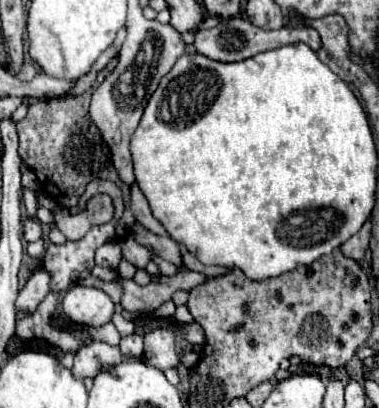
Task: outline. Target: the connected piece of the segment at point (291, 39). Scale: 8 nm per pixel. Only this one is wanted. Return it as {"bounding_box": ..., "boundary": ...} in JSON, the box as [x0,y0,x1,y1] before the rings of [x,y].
{"bounding_box":[195,17,321,63],"boundary":[[[243,17],[225,19],[217,27],[197,31],[197,35],[195,35],[197,53],[201,53],[201,55],[205,55],[205,57],[209,57],[213,61],[227,61],[227,63],[249,59],[249,57],[253,57],[253,55],[257,55],[261,51],[277,49],[277,47],[283,47],[283,45],[299,43],[299,41],[309,45],[313,51],[321,49],[321,37],[313,27],[303,27],[303,29],[287,29],[287,27],[283,27],[279,31],[265,31],[261,27],[255,27],[249,19],[243,19]]]}

